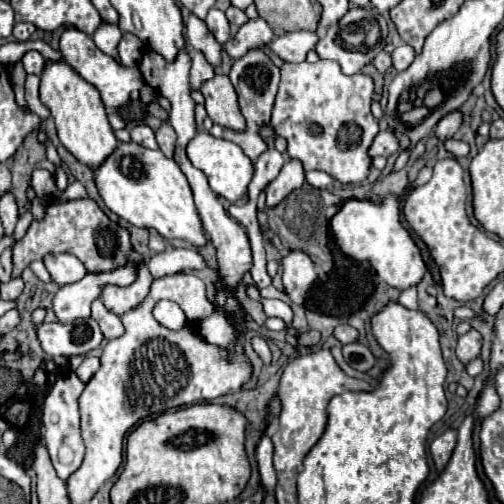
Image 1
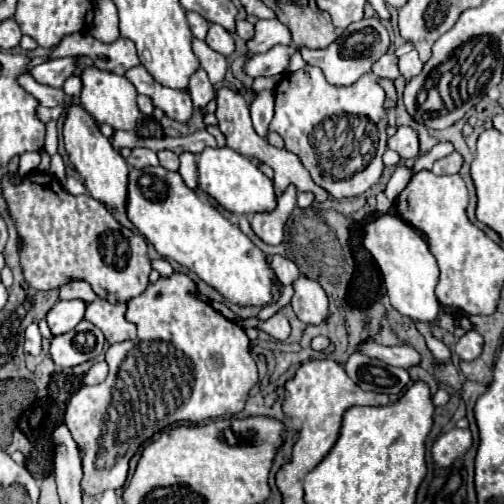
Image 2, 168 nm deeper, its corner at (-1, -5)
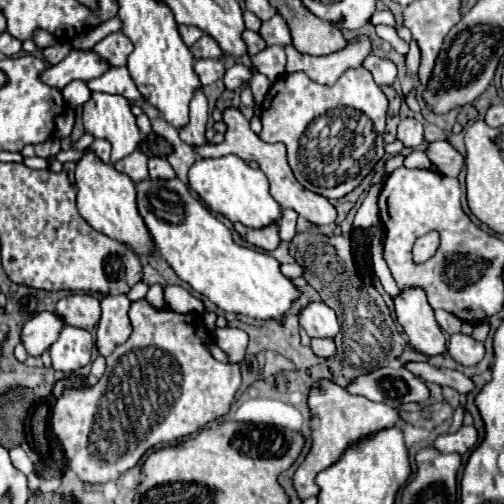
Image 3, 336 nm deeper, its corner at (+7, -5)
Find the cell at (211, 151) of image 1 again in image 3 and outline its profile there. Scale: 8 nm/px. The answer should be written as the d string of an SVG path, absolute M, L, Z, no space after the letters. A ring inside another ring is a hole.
M226 155L220 159L198 159L192 165L188 179L190 187L200 195L200 199L214 213L222 213L232 223L242 223L248 229L262 229L282 219L282 207L272 199L266 175L260 169L252 169L236 155Z

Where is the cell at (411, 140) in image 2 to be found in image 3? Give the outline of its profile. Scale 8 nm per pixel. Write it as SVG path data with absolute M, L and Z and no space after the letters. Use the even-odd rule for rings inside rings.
M406 117L400 121L398 125L398 139L406 145L406 147L418 147L422 141L424 141L424 135L422 135L422 123L412 119L412 117Z

